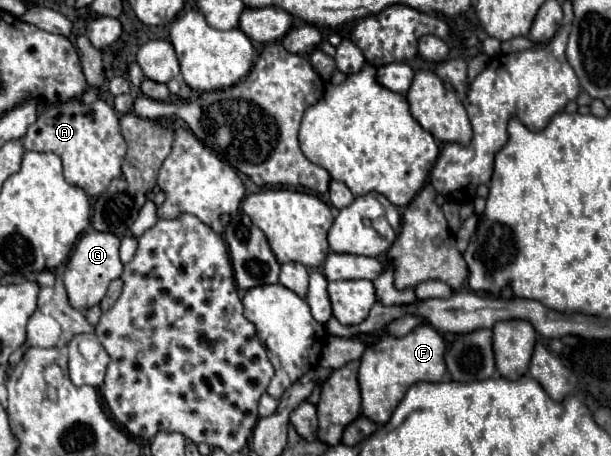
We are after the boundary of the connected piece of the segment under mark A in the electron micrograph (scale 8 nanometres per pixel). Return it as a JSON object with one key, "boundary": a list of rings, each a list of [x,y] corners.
{"boundary":[[[72,99],[68,103],[46,107],[40,111],[36,123],[28,127],[28,133],[22,137],[22,145],[26,151],[58,155],[64,165],[64,179],[70,185],[80,187],[88,197],[98,197],[112,179],[122,175],[126,155],[126,141],[120,133],[118,115],[102,99],[92,105]]]}

